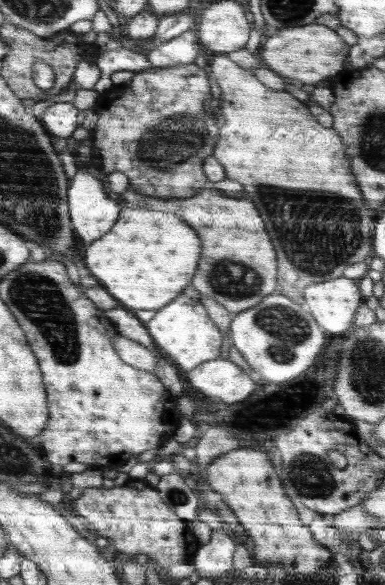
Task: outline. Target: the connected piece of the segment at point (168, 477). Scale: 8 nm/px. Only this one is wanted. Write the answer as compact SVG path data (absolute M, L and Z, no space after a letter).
M171 471L160 476L157 490L179 519L193 522L197 517L197 495L185 485L181 473Z

